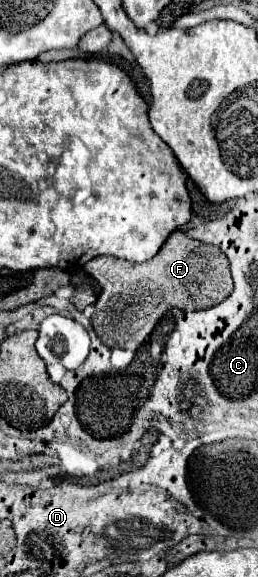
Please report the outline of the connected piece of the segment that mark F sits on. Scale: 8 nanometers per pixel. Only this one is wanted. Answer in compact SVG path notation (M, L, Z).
M179 229L169 235L161 251L151 261L131 263L117 257L95 257L85 265L85 271L103 287L91 315L97 337L107 347L121 347L129 351L139 349L145 335L155 329L167 309L207 309L223 301L233 289L229 261L223 251L215 245L193 241Z

